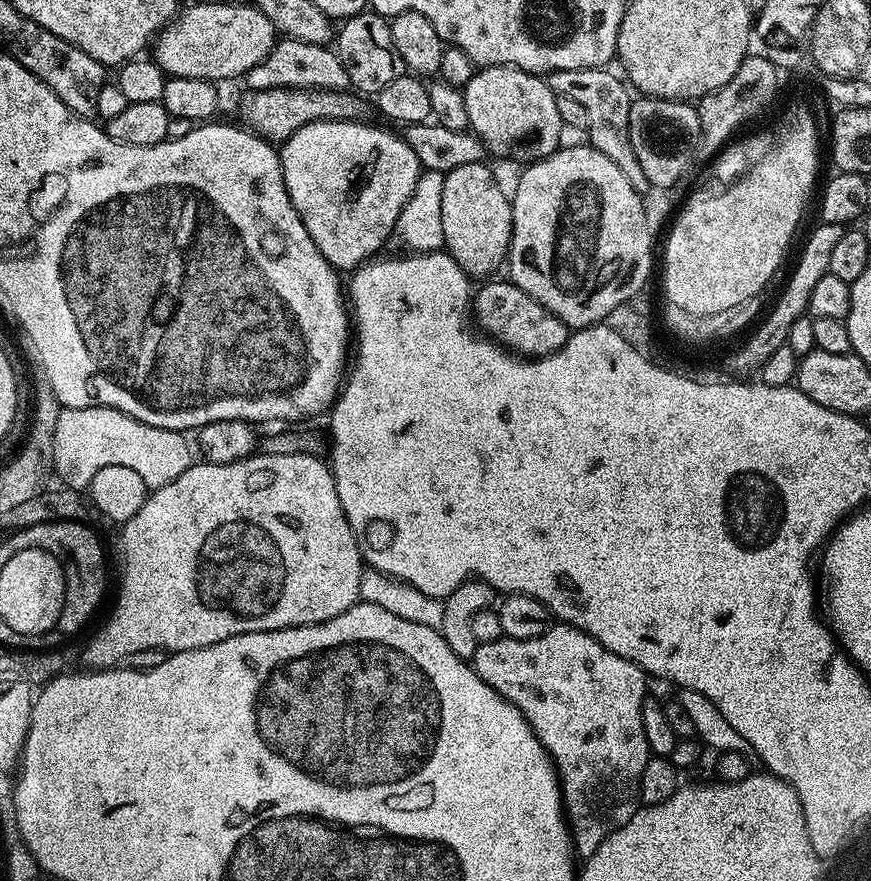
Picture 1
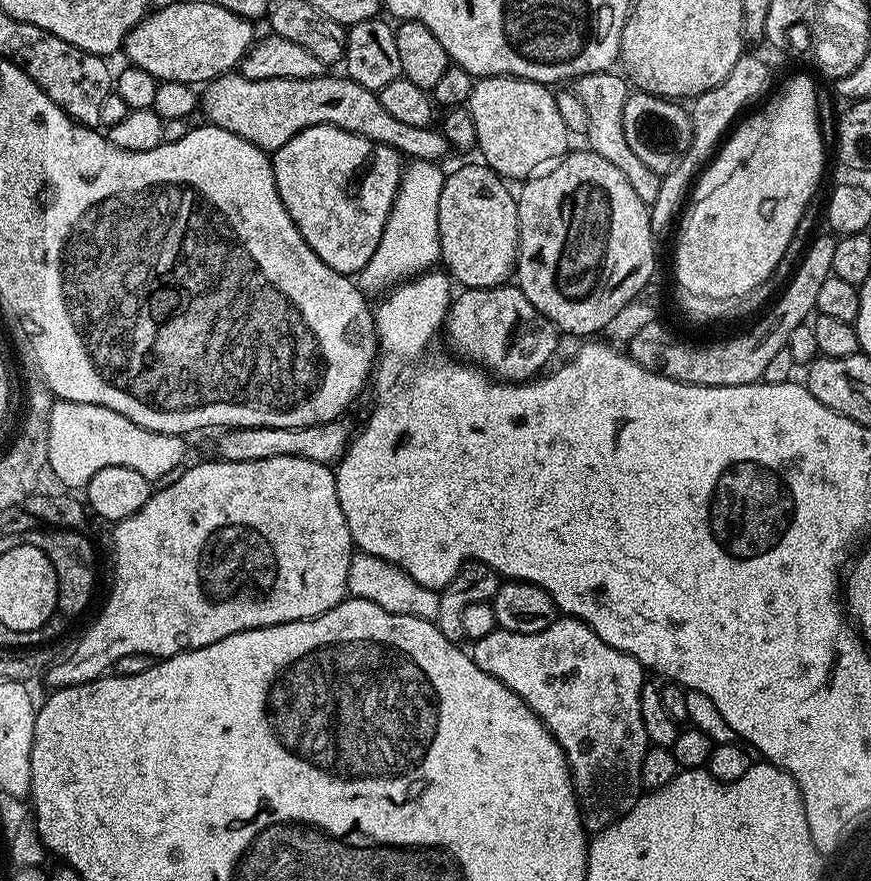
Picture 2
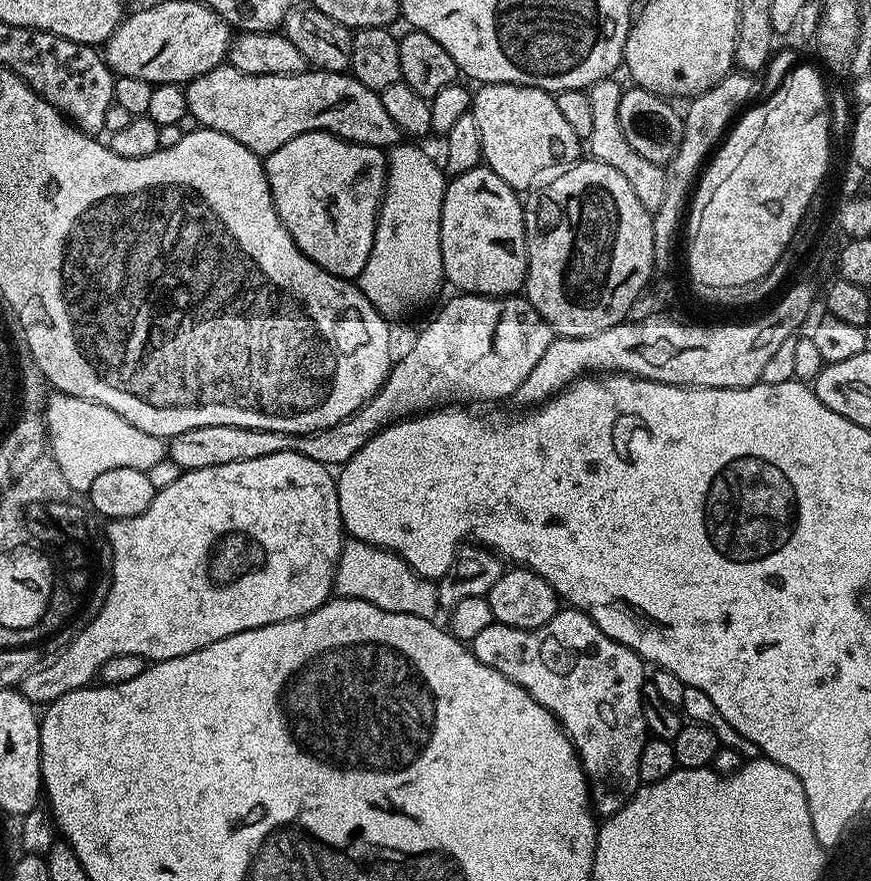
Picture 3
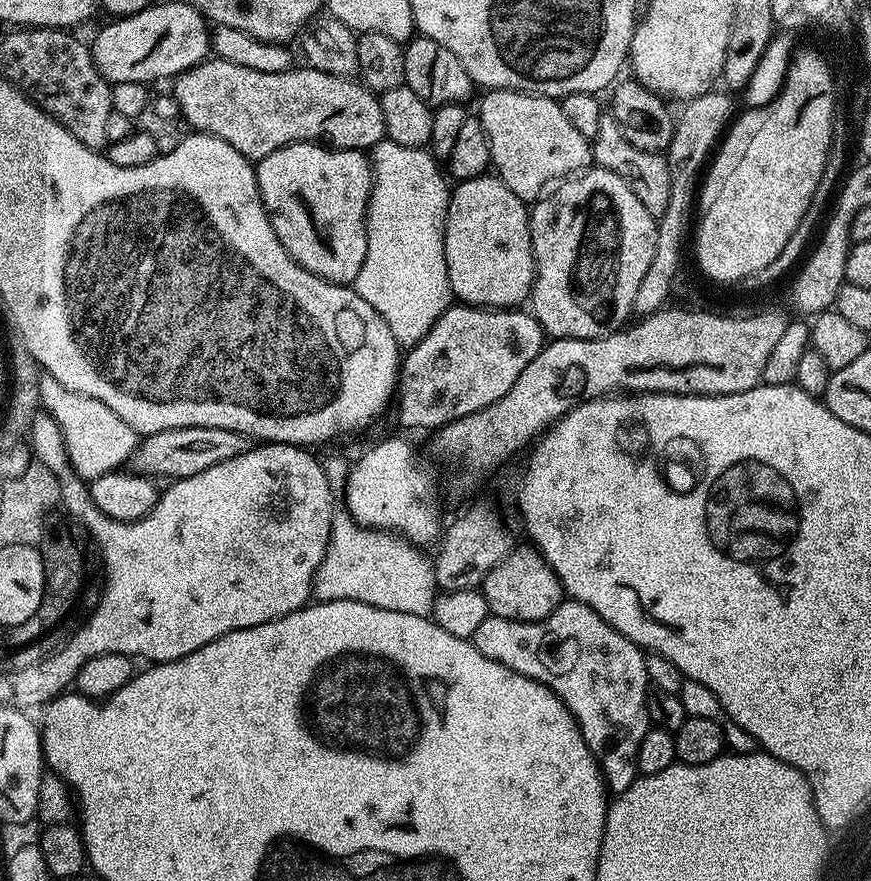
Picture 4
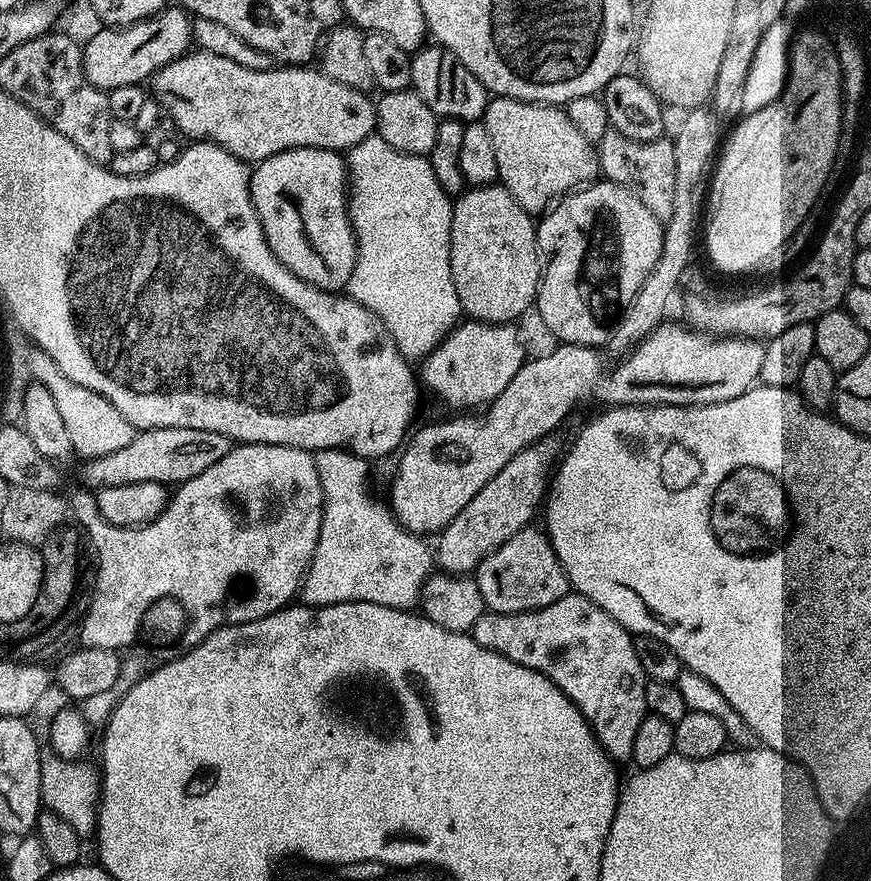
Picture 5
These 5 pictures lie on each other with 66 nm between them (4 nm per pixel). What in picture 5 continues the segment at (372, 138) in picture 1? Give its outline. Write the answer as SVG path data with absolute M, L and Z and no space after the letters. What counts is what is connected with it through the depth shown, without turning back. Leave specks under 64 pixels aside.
M291 148L259 161L251 169L248 189L266 242L278 262L302 278L302 282L321 288L324 292L339 293L347 289L350 274L354 274L356 235L352 229L352 219L348 216L350 185L345 157L330 148Z

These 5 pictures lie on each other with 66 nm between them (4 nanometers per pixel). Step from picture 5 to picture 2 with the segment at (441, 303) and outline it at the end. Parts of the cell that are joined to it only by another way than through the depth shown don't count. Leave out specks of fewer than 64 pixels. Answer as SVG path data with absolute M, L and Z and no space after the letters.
M412 160L403 169L398 194L394 198L394 206L388 215L386 230L382 230L382 242L378 242L378 250L374 250L374 258L358 274L358 284L365 293L383 293L393 286L411 280L426 272L435 269L441 263L440 239L438 238L438 198L442 198L442 186L446 175L445 169L440 169L439 163L431 160Z

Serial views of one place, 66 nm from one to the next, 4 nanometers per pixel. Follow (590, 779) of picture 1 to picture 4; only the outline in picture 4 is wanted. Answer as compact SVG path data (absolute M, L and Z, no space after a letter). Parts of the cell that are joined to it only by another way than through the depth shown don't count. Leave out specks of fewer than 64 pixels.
M571 598L565 599L550 615L534 622L511 620L489 614L486 622L478 625L472 635L472 645L486 658L544 684L570 710L580 728L586 746L591 750L600 765L605 785L612 794L625 792L634 783L638 775L636 755L642 738L648 733L650 721L646 710L646 694L650 681L646 674L645 653L630 638L623 636L614 626L610 626L588 604Z

